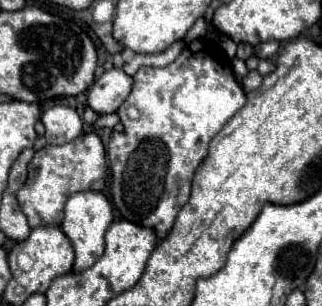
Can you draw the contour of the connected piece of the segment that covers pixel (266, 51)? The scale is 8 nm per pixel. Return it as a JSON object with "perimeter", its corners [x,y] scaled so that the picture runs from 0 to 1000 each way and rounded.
{"perimeter":[[[823,134],[823,141],[811,141],[811,147],[792,154],[792,180],[798,180],[804,193],[835,193],[835,186],[848,186],[860,167],[866,167],[866,141],[860,141],[860,134]]]}

